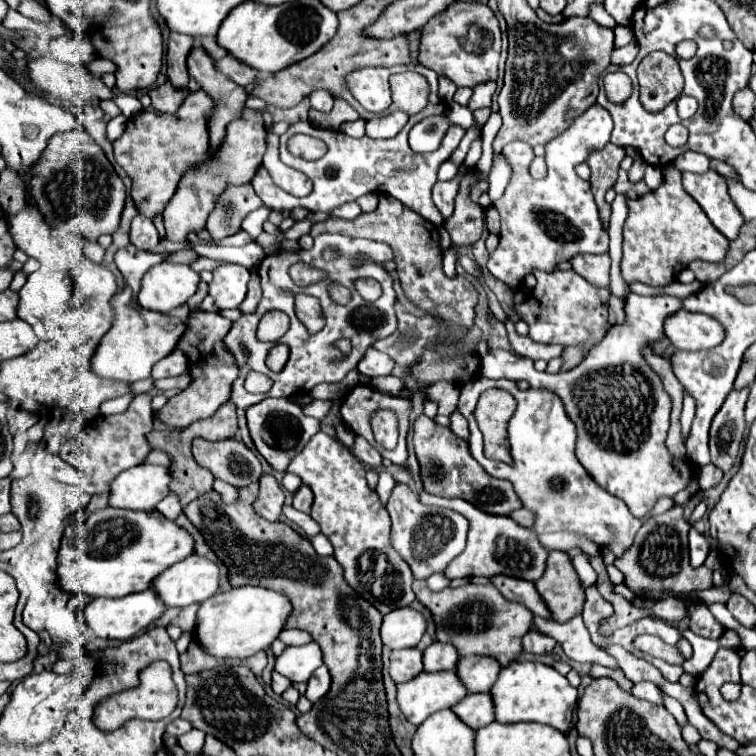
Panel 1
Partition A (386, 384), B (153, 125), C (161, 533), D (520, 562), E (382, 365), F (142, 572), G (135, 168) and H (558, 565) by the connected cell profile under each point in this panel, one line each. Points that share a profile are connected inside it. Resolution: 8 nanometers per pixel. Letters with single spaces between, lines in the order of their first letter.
A
B G
C F
D
E
H

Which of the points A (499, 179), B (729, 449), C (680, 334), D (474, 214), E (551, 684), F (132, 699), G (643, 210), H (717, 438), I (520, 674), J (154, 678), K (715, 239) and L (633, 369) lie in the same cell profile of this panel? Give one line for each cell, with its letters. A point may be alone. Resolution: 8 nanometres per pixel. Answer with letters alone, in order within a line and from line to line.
A
B H
C
D
E I
F J
G K
L

